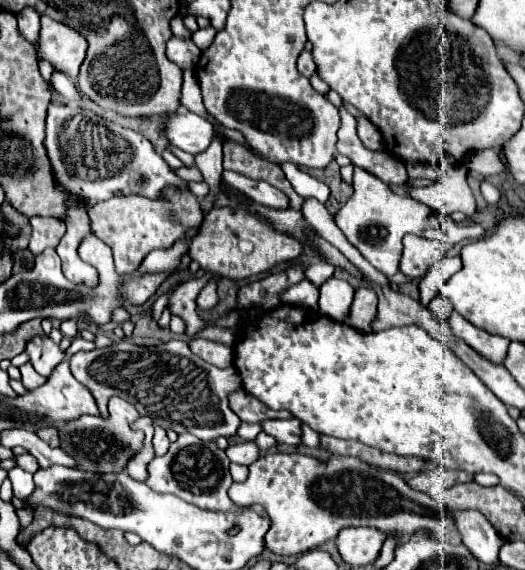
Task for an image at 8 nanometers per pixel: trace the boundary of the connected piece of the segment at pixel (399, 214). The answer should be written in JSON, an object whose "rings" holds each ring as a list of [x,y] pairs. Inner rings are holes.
{"rings":[[[355,169],[353,189],[355,189],[355,193],[351,195],[351,199],[335,215],[335,223],[343,231],[347,241],[351,245],[355,245],[359,249],[359,253],[383,275],[391,277],[399,271],[403,235],[413,233],[423,239],[447,239],[445,229],[441,225],[441,215],[437,211],[433,211],[431,207],[427,207],[415,199],[399,197],[399,195],[391,193],[389,187],[375,175],[371,175],[363,169]]]}

